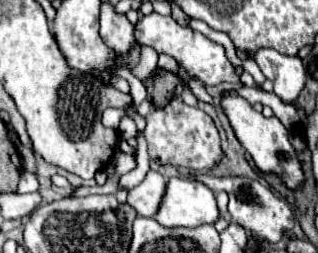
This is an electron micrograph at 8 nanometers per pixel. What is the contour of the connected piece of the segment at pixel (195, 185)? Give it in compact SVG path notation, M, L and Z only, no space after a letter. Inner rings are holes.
M171 178L163 196L161 208L155 220L163 226L187 226L215 224L219 218L215 194L201 182L189 182L183 178Z

